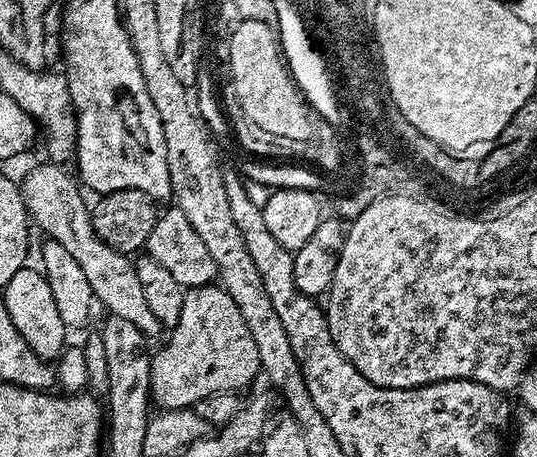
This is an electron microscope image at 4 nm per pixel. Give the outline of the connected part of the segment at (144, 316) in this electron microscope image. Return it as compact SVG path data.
M42 163L26 175L25 182L20 182L19 188L32 224L36 228L38 225L46 233L44 236L48 240L61 244L75 258L75 263L79 263L87 283L91 283L94 298L100 304L102 301L109 313L135 323L135 327L139 327L146 338L153 339L157 332L162 332L163 327L159 319L155 319L151 307L147 307L147 298L143 296L139 275L135 275L134 262L126 254L107 247L94 235L91 209L88 204L85 206L86 194L79 188L78 182L73 182L65 172L60 165Z

